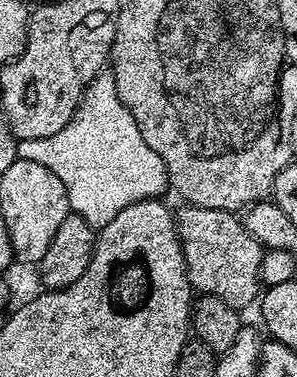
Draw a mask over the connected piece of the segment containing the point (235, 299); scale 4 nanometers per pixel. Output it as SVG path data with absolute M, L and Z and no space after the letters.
M188 204L182 207L175 214L176 228L192 289L200 295L221 297L232 308L243 310L254 299L256 301L261 292L263 246L232 212Z

